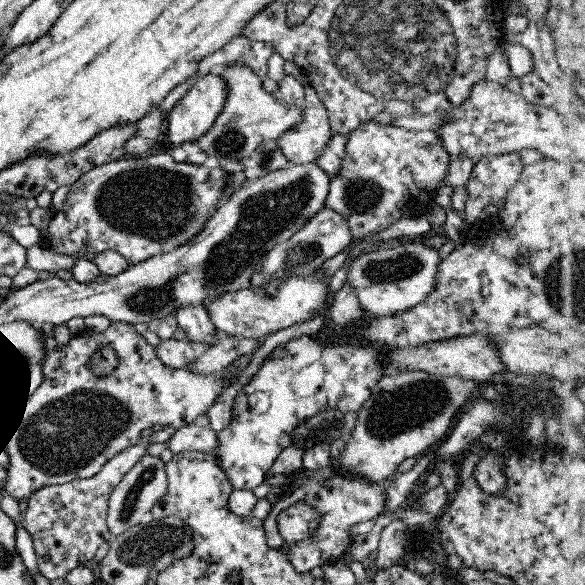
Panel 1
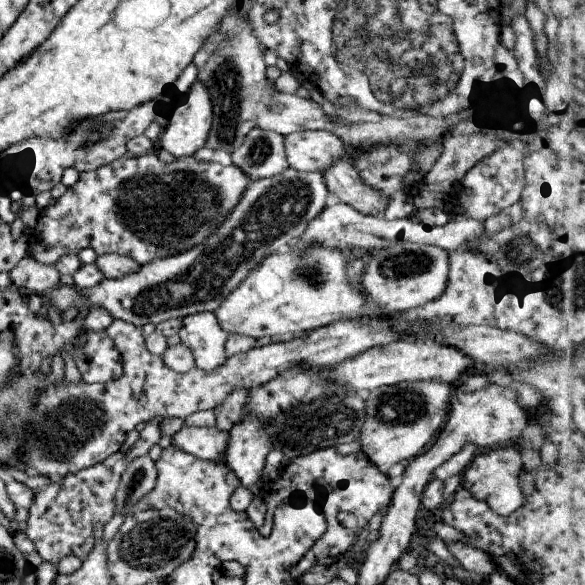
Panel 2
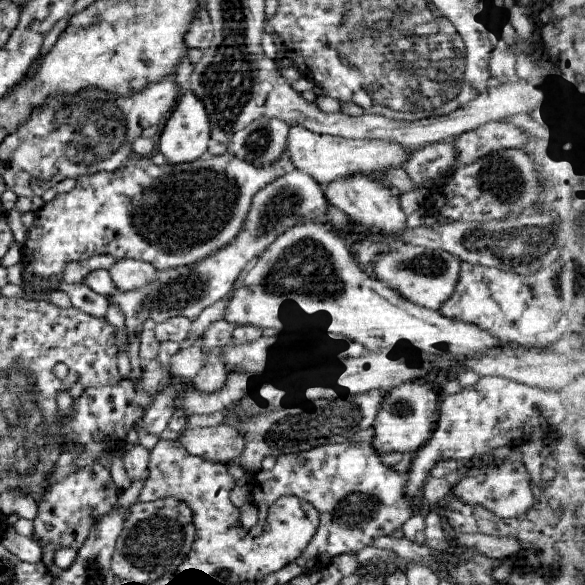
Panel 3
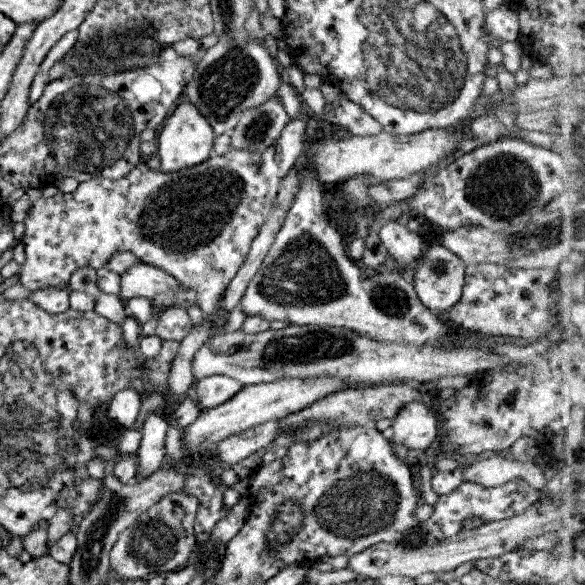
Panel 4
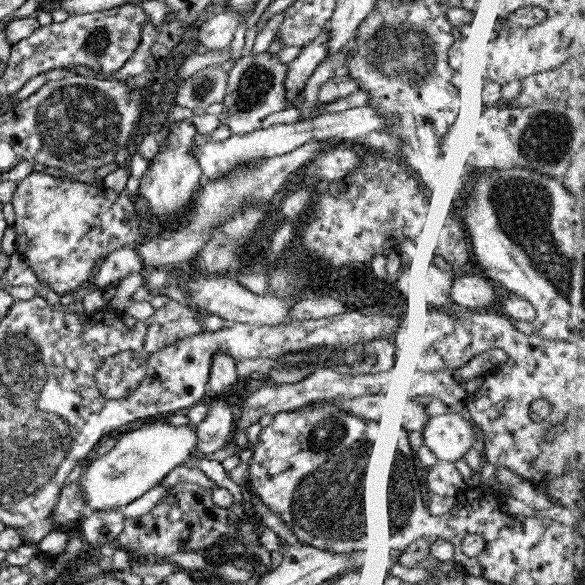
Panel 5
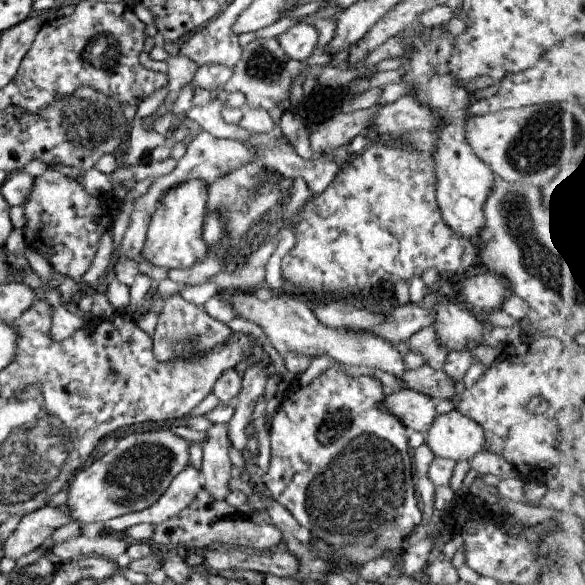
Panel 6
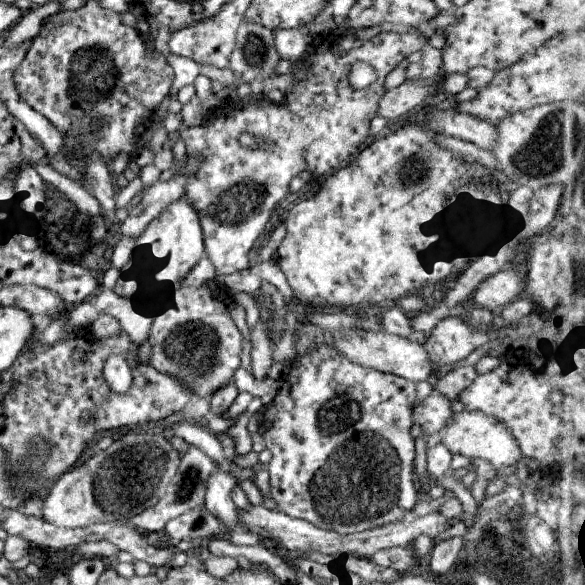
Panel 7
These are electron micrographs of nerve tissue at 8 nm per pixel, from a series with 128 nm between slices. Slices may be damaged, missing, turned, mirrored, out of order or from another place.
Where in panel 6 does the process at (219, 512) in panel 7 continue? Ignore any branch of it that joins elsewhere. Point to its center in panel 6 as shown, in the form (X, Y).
(215, 473)

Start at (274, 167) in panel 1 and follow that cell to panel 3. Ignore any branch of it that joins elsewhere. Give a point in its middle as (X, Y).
(264, 142)

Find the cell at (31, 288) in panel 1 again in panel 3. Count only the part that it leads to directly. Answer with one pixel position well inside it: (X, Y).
(295, 197)

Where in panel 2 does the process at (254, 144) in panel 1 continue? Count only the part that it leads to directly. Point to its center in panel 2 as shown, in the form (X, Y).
(243, 99)

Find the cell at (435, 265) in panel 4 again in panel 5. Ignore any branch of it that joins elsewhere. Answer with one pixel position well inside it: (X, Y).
(469, 292)

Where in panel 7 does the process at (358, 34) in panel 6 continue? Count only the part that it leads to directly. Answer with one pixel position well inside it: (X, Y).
(411, 5)

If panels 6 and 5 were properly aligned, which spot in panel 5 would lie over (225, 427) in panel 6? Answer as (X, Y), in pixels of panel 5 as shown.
(219, 426)

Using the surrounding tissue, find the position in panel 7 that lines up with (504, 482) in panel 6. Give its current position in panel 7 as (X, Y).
(504, 482)

